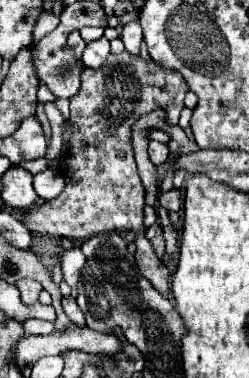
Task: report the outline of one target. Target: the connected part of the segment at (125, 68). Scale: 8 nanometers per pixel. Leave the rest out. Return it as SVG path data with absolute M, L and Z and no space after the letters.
M126 51L120 55L110 55L98 71L82 69L80 81L82 83L80 83L78 95L70 97L70 113L72 113L70 117L72 121L76 121L76 125L80 125L80 137L72 141L72 153L68 153L66 157L68 161L68 173L64 173L66 187L56 199L46 201L44 205L36 209L30 209L24 217L24 225L34 233L56 233L68 239L88 239L88 237L109 232L134 233L134 243L138 247L136 263L140 267L140 273L144 273L144 277L154 285L154 289L160 295L170 297L170 283L168 283L170 271L156 257L154 247L148 241L146 229L144 229L146 191L138 177L138 169L136 169L136 161L134 161L134 153L130 145L130 127L132 127L132 121L136 121L136 117L150 113L154 109L162 109L166 113L166 121L170 125L176 125L180 111L184 109L184 95L188 93L188 85L180 73L170 69L160 69L156 63L152 61L146 63L140 57L130 57L130 53Z

